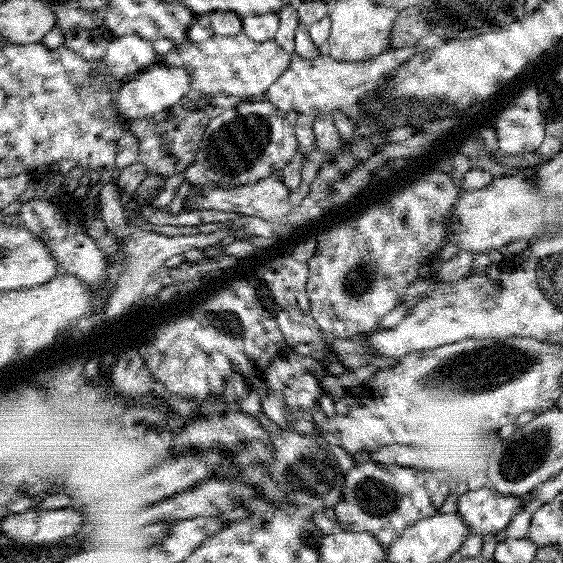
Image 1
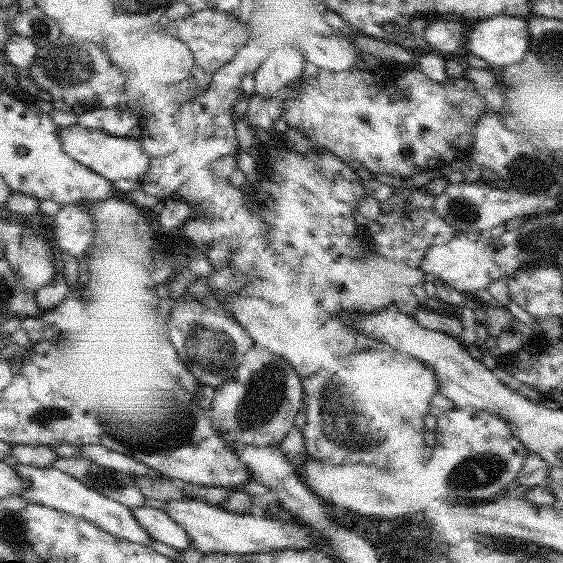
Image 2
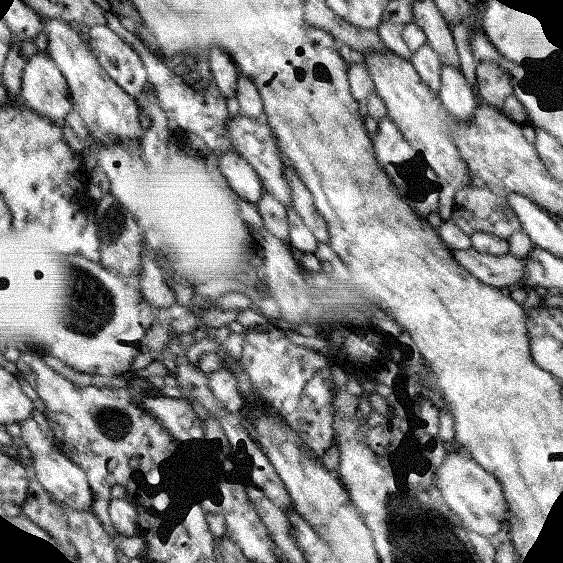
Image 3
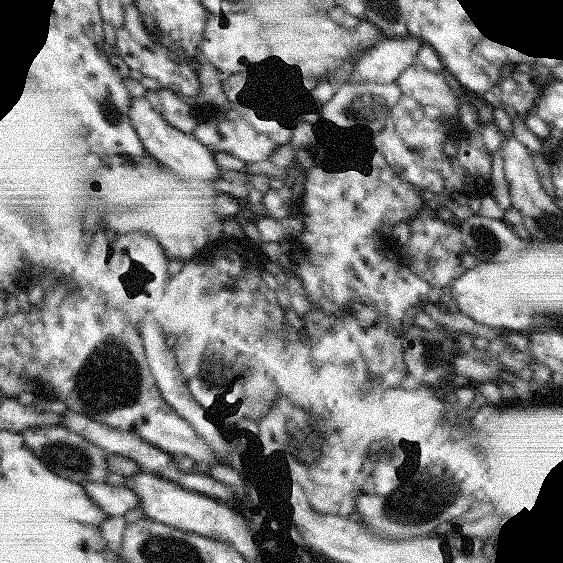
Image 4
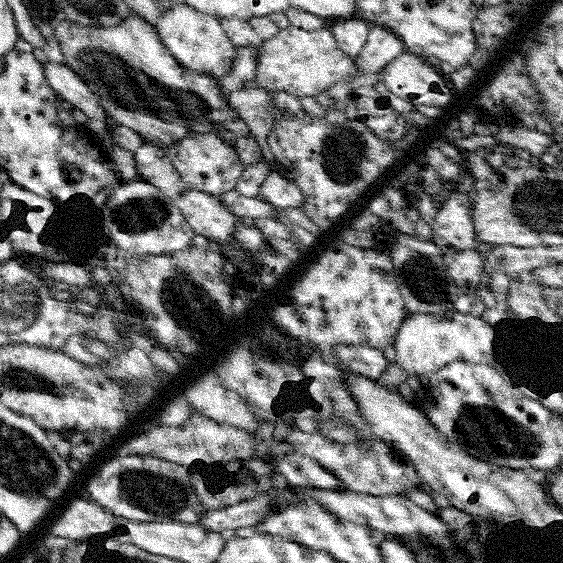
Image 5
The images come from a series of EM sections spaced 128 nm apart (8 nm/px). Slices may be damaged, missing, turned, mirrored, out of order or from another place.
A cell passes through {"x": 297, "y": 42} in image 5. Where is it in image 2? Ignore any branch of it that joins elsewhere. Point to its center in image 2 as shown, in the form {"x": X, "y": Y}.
{"x": 213, "y": 40}

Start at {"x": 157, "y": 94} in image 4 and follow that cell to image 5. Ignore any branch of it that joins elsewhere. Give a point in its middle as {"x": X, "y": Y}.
{"x": 153, "y": 165}

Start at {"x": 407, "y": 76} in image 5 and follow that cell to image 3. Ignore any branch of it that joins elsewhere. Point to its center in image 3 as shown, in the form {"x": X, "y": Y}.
{"x": 542, "y": 231}

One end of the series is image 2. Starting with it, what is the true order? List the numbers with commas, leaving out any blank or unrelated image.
2, 4, 5, 1, 3

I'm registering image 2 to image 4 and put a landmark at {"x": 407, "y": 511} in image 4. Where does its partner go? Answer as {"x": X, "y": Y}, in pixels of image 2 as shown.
{"x": 482, "y": 475}

